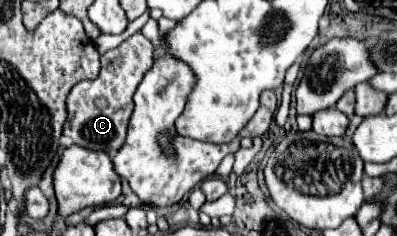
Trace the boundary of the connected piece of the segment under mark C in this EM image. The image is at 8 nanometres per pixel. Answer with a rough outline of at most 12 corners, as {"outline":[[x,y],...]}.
{"outline":[[135,33],[67,97],[65,135],[117,153],[155,47]]}

